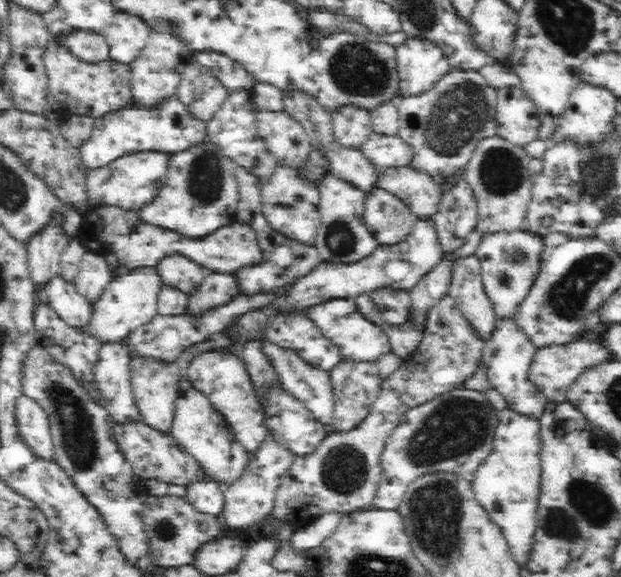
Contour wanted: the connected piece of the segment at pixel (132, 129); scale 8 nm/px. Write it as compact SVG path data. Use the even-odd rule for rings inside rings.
M176 97L150 110L132 107L112 111L95 119L90 137L80 148L82 162L86 167L105 166L117 157L140 150L158 150L166 153L179 152L195 143L207 141L206 120L198 119Z

